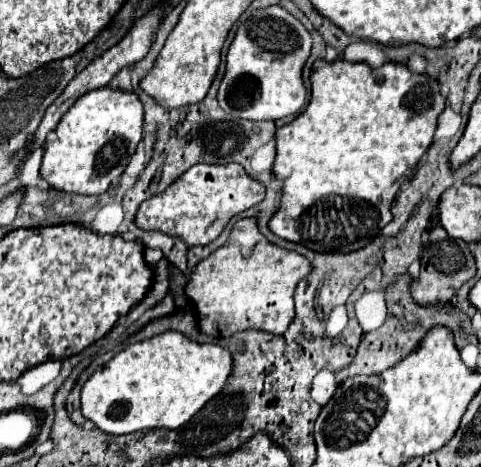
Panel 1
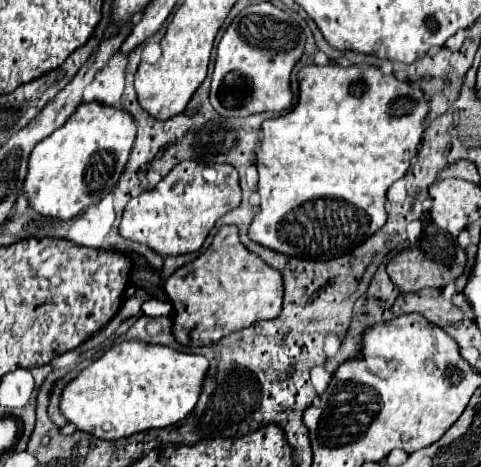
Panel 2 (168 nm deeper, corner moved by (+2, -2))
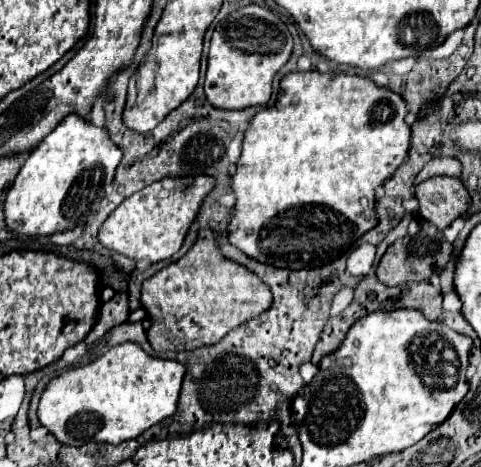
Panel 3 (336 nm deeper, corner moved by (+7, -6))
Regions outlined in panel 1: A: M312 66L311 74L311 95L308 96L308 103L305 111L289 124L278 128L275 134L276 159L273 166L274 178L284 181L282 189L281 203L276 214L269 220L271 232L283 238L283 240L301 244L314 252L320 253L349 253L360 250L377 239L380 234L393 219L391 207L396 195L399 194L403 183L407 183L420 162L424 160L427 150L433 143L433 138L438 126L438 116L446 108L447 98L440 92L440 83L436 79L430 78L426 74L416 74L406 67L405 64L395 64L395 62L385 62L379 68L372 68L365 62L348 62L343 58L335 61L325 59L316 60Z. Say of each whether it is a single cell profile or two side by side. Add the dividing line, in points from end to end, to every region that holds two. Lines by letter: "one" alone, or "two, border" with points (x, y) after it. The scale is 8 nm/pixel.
A: one

